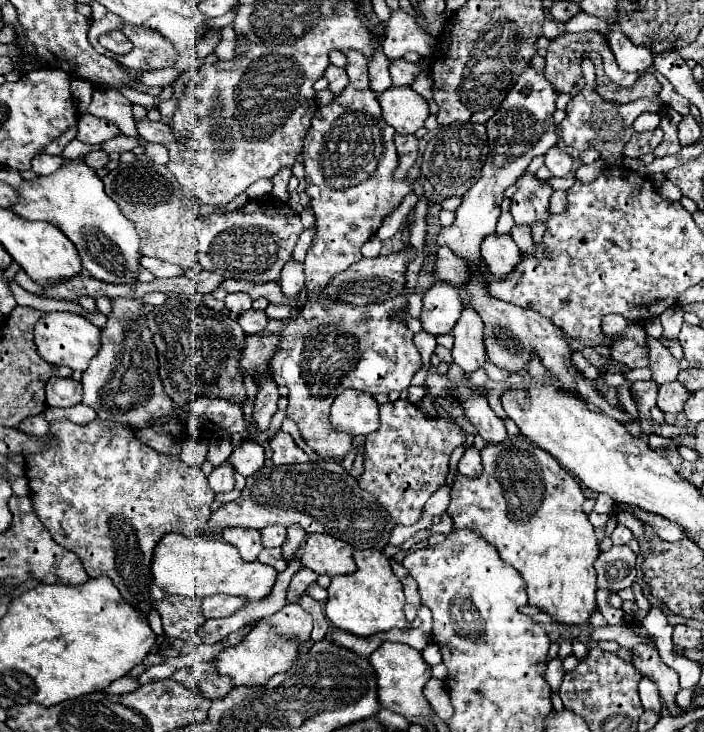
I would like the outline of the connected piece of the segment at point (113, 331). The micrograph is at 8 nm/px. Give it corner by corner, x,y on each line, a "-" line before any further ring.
113,299
107,323
101,329
99,353
81,377
83,403
97,411
99,419
113,419
131,427
151,427
155,419
173,415
173,401
163,391
157,375
157,349
143,313
143,299

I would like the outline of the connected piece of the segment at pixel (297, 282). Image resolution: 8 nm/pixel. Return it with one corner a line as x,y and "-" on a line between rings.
291,259
285,263
281,271
281,287
287,291
287,295
297,295
303,289
305,275
303,275
303,263

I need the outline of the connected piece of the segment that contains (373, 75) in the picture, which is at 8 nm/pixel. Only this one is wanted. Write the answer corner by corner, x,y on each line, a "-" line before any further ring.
379,47
379,55
375,55
375,59
371,59
371,63
369,63
369,85
375,93
381,93
391,87
389,63
387,63
381,47

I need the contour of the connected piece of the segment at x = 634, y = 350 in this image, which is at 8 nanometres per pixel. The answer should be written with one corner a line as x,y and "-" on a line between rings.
610,314
603,317
603,333
615,339
611,347
615,361
625,363
629,369
649,365
649,347
641,325
631,325
621,315

